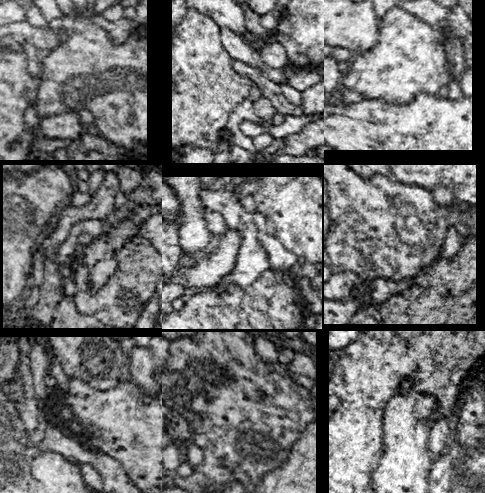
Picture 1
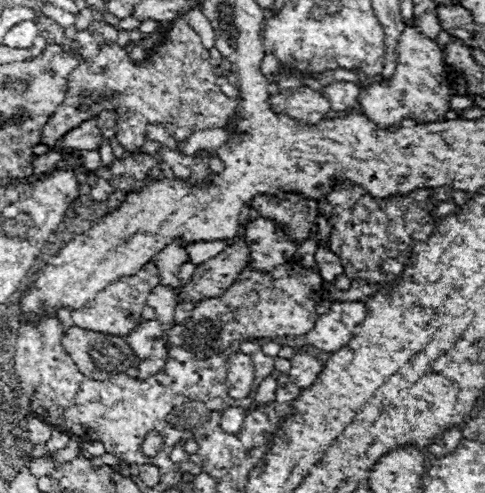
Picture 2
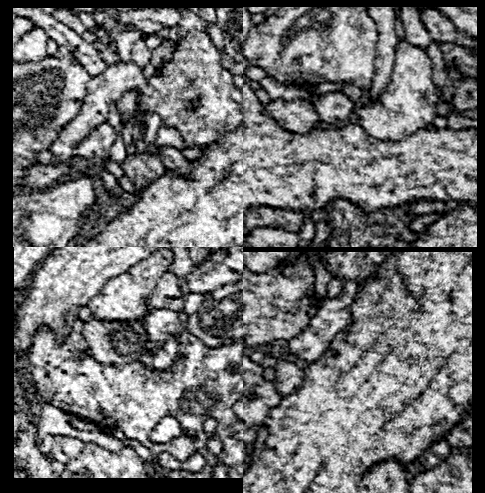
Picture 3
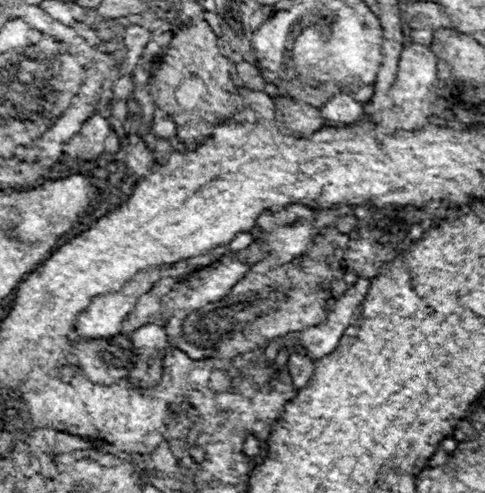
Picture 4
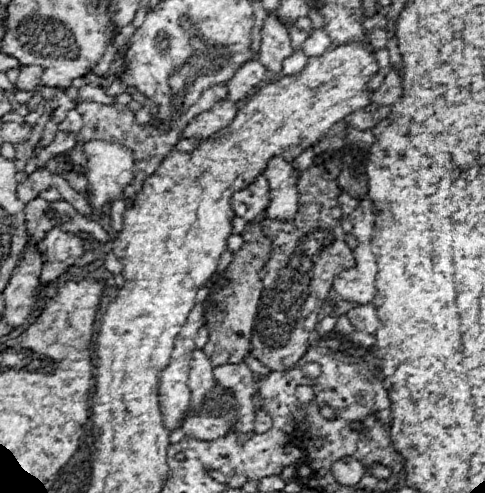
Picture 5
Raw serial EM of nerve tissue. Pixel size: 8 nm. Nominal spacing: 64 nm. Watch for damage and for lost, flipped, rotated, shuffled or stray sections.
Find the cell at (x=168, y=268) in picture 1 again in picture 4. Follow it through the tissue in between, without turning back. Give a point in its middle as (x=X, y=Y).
(x=164, y=288)

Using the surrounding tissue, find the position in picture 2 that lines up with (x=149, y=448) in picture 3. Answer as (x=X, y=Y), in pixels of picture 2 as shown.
(x=135, y=463)

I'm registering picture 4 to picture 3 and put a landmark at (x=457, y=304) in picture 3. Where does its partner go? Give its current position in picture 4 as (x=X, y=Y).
(x=463, y=305)

